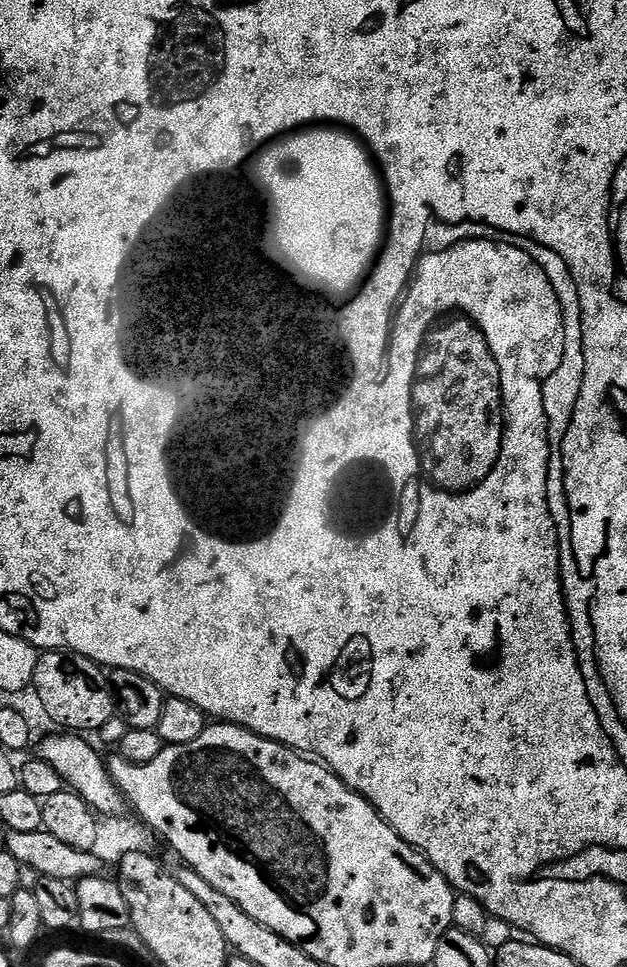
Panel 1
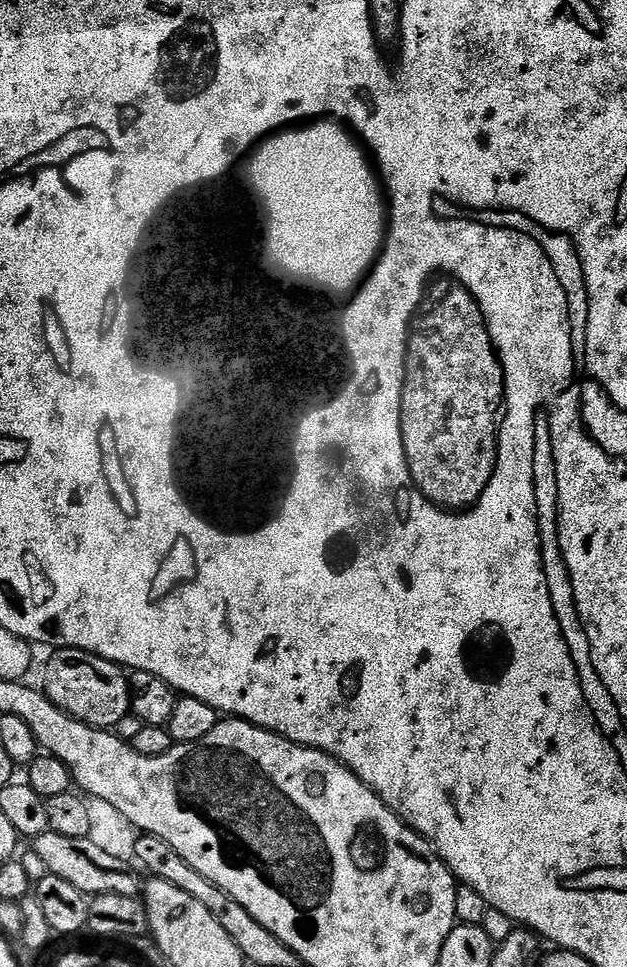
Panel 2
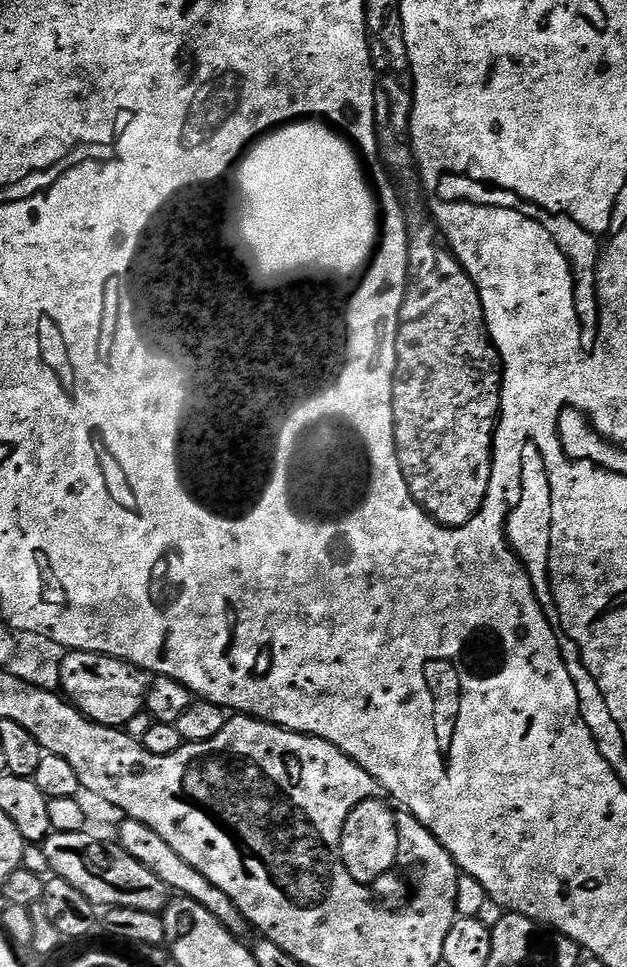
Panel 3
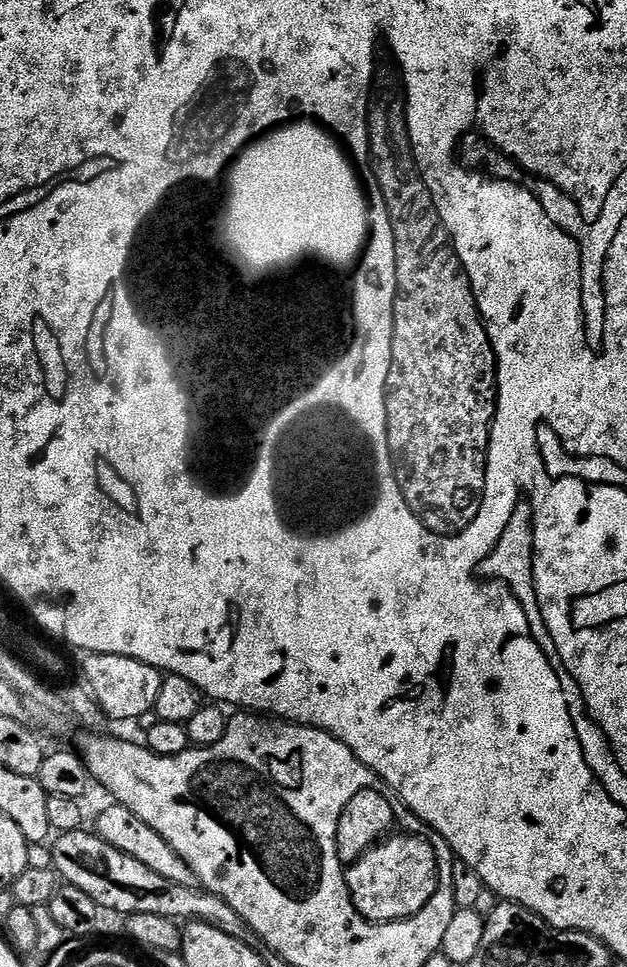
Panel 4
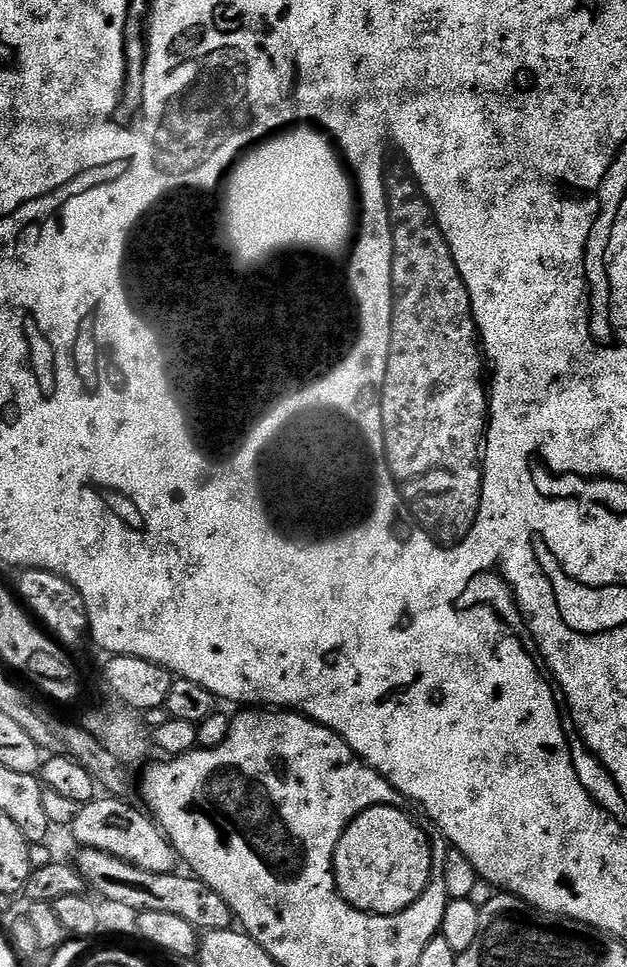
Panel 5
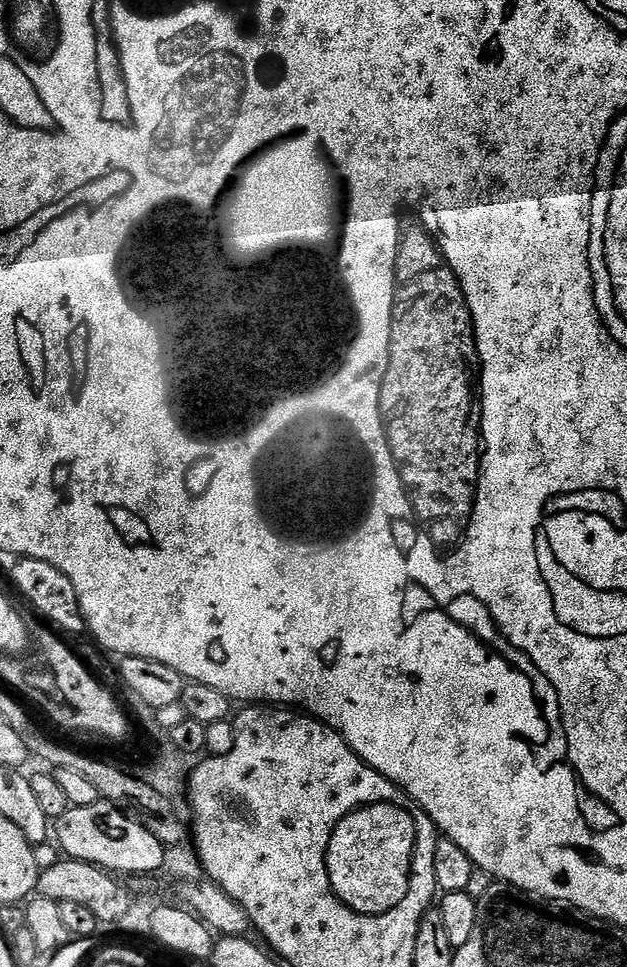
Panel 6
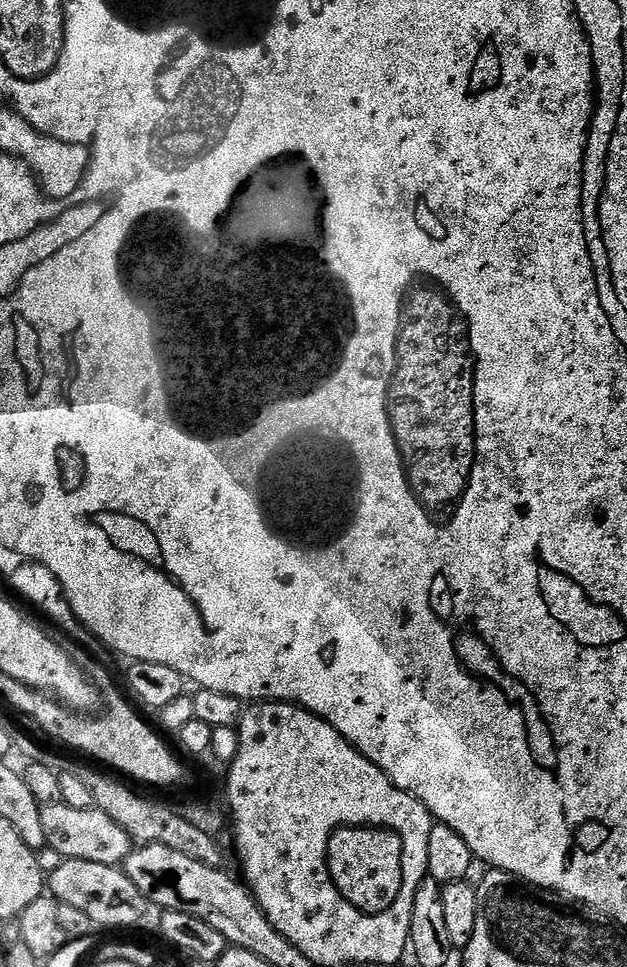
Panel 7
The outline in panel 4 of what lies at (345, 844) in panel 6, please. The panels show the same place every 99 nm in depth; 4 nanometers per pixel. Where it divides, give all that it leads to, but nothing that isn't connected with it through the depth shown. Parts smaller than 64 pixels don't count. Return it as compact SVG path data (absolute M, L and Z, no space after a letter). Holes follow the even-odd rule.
M393 835L369 849L345 871L355 908L372 923L408 920L430 902L440 885L440 868L431 841Z

